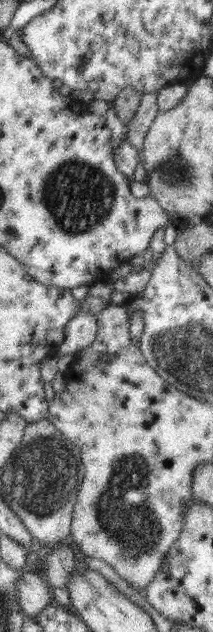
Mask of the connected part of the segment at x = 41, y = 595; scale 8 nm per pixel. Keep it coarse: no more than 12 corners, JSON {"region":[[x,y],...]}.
{"region":[[23,570],[17,604],[35,616],[54,603],[52,588],[38,572]]}

